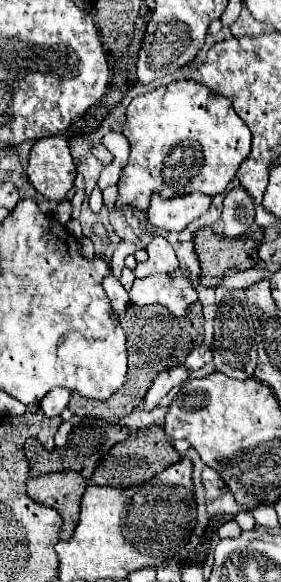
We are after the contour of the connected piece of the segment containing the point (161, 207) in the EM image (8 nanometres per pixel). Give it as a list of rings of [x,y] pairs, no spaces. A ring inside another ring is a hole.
[[[157,192],[151,196],[147,208],[147,220],[153,226],[165,228],[169,232],[179,232],[199,216],[203,216],[211,206],[211,196],[193,192],[175,198],[161,198]]]

